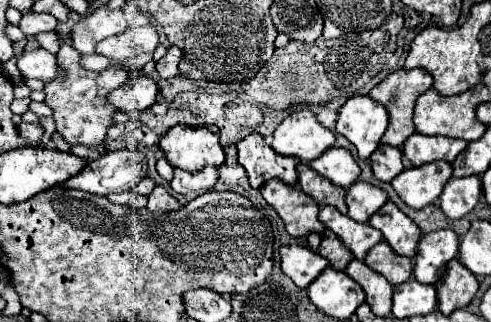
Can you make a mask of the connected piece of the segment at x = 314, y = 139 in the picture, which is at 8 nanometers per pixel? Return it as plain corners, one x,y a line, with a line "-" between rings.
307,108
287,116
275,130
271,146
285,156
311,162
335,144
335,134
321,126

